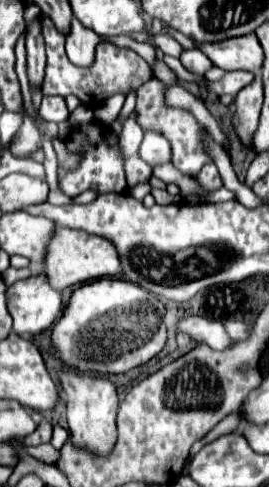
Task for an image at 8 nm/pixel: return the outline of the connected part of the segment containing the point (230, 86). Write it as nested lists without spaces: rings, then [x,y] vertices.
[[[231,71],[231,73],[225,73],[221,81],[207,83],[207,89],[215,91],[217,95],[223,95],[223,93],[237,95],[251,81],[253,81],[253,73],[249,73],[249,71]]]

